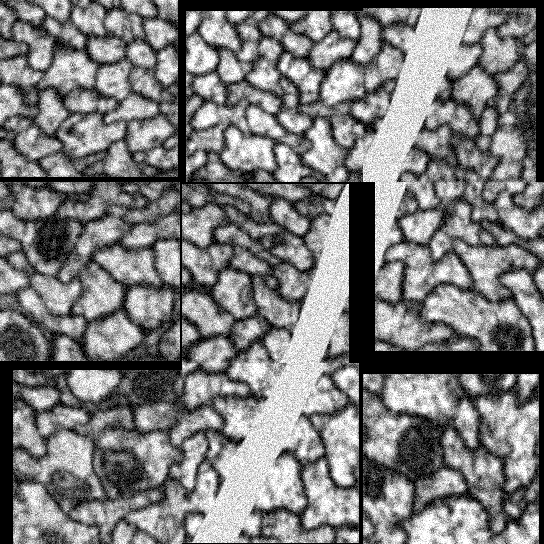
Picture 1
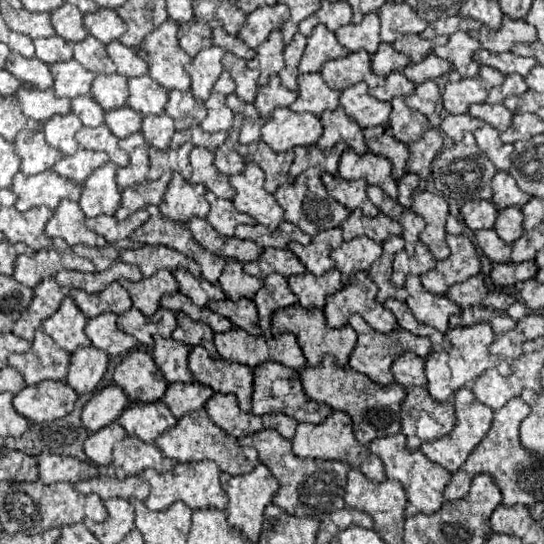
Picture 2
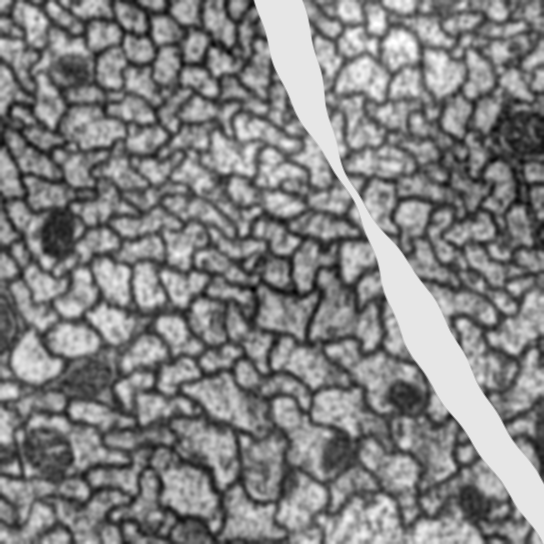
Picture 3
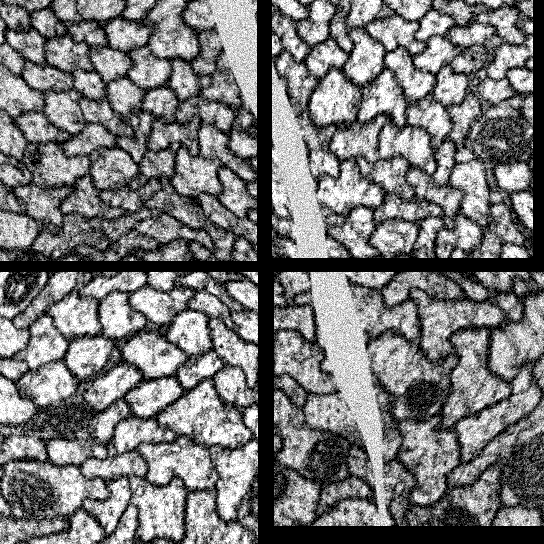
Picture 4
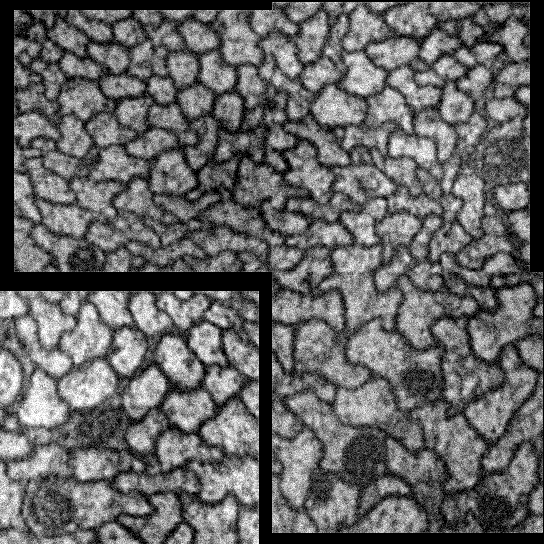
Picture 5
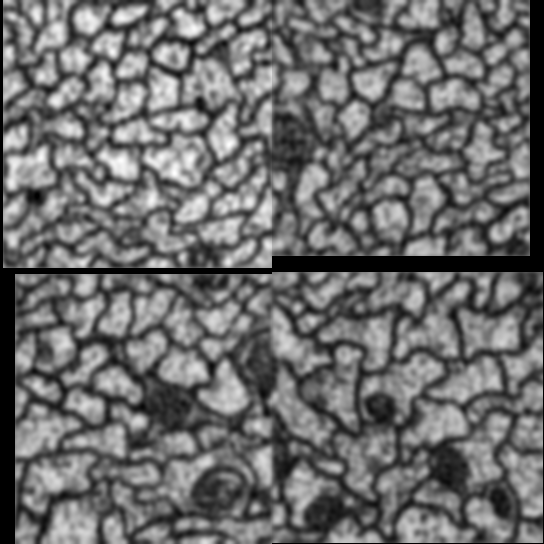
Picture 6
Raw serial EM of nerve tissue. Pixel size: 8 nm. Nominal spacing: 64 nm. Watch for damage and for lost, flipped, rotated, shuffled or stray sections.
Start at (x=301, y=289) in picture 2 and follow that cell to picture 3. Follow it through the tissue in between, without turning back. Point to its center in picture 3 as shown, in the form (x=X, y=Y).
(x=356, y=258)

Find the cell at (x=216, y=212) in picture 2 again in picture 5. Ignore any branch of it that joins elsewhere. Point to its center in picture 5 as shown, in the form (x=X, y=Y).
(x=272, y=191)

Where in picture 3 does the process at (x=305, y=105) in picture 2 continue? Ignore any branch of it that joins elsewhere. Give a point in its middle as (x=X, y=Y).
(x=399, y=48)

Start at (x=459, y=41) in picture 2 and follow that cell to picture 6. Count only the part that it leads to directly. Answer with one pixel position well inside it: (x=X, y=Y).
(x=282, y=7)

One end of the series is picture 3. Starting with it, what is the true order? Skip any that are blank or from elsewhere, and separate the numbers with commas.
3, 6, 1, 4, 5, 2

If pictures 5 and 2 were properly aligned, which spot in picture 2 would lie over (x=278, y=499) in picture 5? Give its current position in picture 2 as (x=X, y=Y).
(x=225, y=539)

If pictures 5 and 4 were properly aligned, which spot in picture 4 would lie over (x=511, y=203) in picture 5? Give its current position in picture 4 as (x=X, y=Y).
(x=513, y=184)

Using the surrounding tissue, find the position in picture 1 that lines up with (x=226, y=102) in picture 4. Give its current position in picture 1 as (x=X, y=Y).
(x=269, y=84)

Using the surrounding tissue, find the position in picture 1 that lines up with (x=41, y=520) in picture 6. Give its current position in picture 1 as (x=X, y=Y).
(x=304, y=478)

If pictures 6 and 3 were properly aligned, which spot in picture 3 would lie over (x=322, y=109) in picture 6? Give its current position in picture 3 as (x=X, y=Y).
(x=489, y=103)

